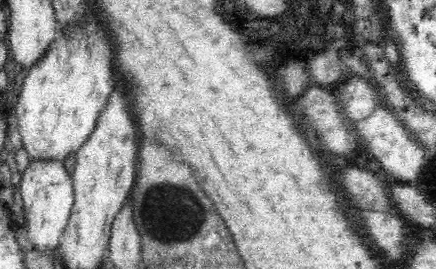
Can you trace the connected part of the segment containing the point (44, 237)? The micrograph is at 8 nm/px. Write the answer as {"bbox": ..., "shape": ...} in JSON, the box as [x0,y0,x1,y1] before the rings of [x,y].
{"bbox":[20,158,73,252],"shape":[[[33,158],[25,167],[20,181],[25,216],[24,227],[27,229],[27,241],[33,248],[53,252],[59,245],[61,234],[68,224],[73,205],[73,178],[60,158]]]}

